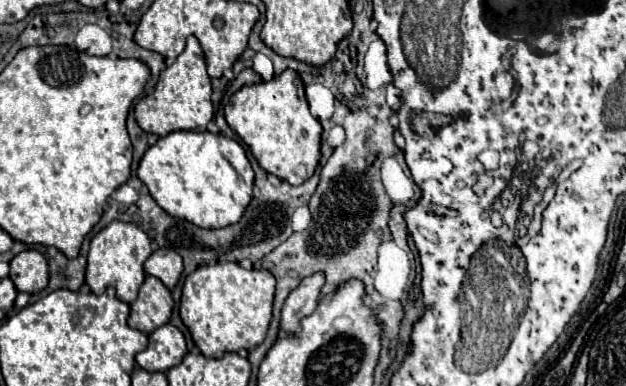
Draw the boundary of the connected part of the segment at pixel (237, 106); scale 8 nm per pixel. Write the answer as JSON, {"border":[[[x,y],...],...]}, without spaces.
{"border":[[[285,70],[269,82],[243,86],[225,106],[227,124],[249,146],[261,168],[289,184],[309,180],[321,160],[321,122],[309,112],[305,84],[295,70]]]}

